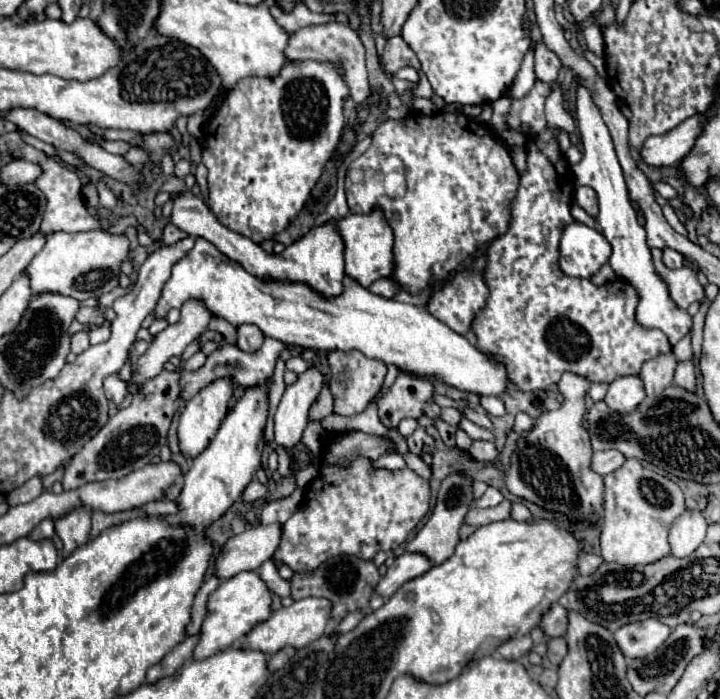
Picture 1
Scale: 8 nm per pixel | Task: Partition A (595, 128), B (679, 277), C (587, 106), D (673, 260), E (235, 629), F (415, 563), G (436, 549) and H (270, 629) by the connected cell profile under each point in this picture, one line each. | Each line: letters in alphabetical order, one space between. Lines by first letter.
A C
B
D
E
F
G
H

